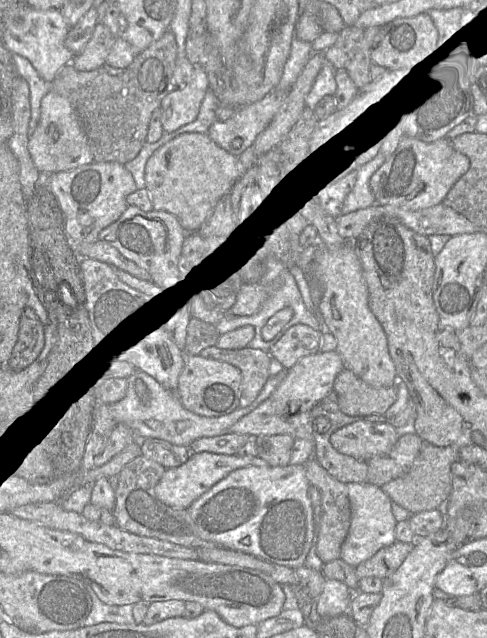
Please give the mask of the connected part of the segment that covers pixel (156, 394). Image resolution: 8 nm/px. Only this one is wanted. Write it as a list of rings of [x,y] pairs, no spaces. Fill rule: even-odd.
[[[283,367],[283,370],[278,374],[270,376],[258,396],[249,406],[238,407],[236,410],[218,417],[200,416],[187,410],[181,403],[177,393],[168,390],[155,378],[142,371],[135,371],[134,377],[127,380],[128,390],[126,396],[122,400],[116,403],[106,404],[110,404],[112,417],[116,421],[126,424],[133,431],[138,440],[158,438],[174,445],[189,447],[193,441],[199,438],[215,437],[229,432],[230,427],[240,418],[249,414],[258,405],[270,397],[286,376],[287,370],[288,369]],[[136,379],[143,381],[150,392],[150,399],[146,404],[141,401],[141,398],[136,392]]]

